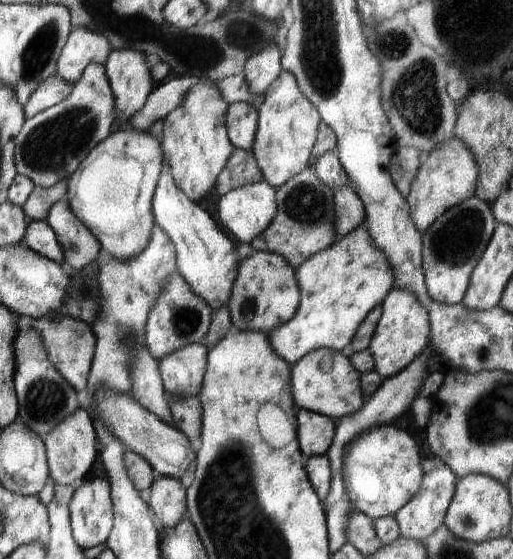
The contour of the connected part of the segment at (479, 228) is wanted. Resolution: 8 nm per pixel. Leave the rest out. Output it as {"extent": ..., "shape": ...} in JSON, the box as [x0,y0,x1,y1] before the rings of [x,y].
{"extent":[422,196,497,305],"shape":[[[471,196],[444,211],[443,215],[422,231],[424,278],[433,301],[443,305],[462,303],[473,268],[481,259],[497,224],[490,204],[477,196]]]}

